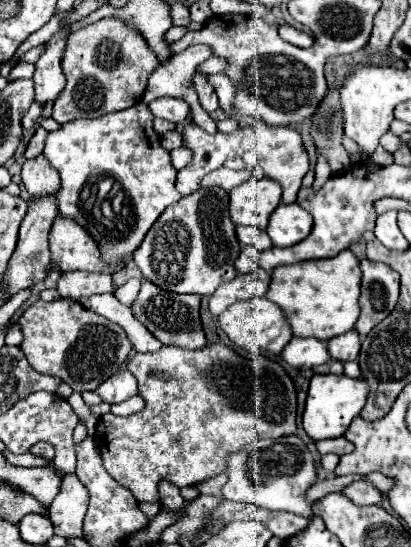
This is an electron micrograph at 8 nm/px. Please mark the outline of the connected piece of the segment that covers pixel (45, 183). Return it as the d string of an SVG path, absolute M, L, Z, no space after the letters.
M38 156L36 160L24 162L22 184L26 186L28 194L32 194L32 198L42 198L56 192L56 188L60 186L60 178L56 176L56 172L52 172L52 168L48 168L48 162Z

